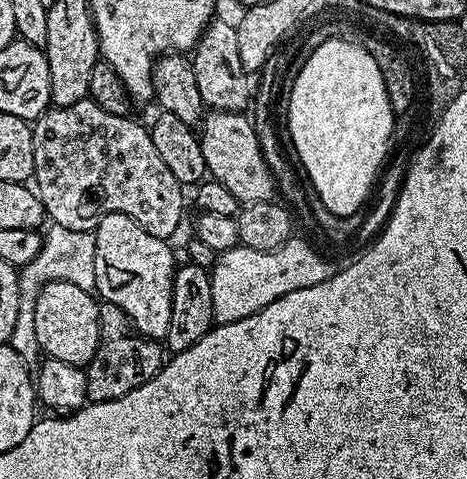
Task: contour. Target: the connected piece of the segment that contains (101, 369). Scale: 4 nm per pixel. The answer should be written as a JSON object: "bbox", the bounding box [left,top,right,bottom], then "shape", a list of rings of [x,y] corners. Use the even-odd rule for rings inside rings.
{"bbox":[86,303,166,403],"shape":[[[100,303],[98,325],[100,344],[98,353],[94,353],[86,368],[86,389],[91,402],[105,403],[111,399],[121,399],[126,393],[141,387],[143,383],[149,383],[164,366],[166,351],[157,340],[133,333],[126,313],[122,313],[122,309],[118,309],[118,305],[113,303]]]}

